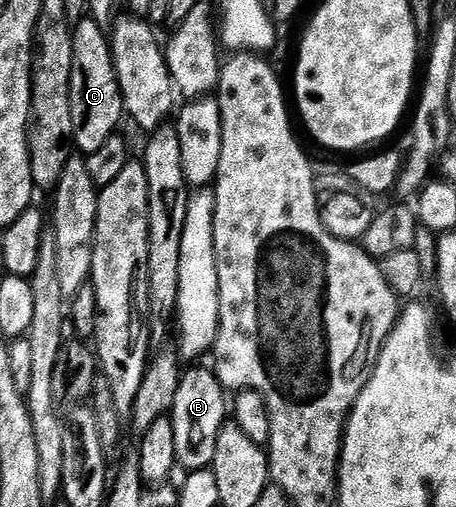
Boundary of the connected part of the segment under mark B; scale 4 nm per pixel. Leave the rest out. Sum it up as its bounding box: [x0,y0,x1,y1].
[172,369,228,471]

